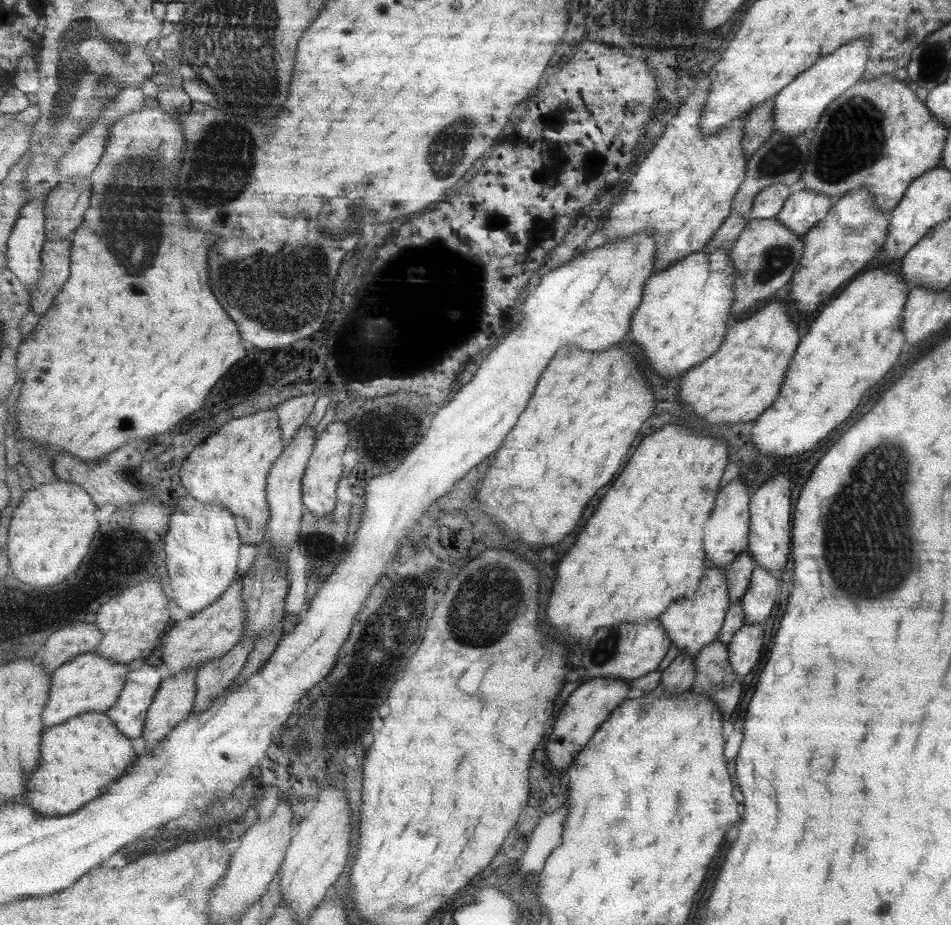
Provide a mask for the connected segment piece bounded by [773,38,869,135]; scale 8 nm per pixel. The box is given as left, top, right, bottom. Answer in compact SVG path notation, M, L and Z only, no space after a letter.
M865 38L853 40L845 46L839 46L831 54L825 54L817 66L811 66L797 78L797 82L791 82L781 90L781 94L773 97L773 120L774 130L784 135L796 135L803 130L815 130L820 116L829 104L836 100L841 93L857 84L861 79L861 74L865 73L869 54L867 52L869 42Z

